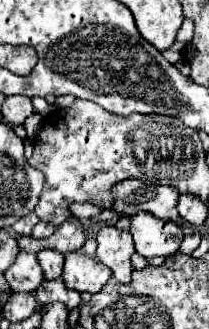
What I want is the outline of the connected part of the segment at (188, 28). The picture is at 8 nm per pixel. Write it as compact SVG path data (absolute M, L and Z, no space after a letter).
M185 19L183 25L181 25L181 29L179 29L177 41L179 41L181 45L187 45L191 39L193 39L193 21L191 21L191 19Z

